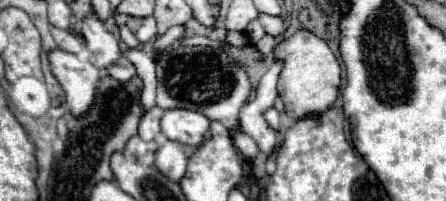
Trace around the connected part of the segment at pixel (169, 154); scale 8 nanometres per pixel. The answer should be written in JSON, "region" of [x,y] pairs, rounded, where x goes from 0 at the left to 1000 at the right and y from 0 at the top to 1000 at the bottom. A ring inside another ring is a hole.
{"region":[[[374,701],[365,731],[352,741],[348,831],[383,900],[401,900],[419,841],[419,781],[406,741],[406,711]]]}

